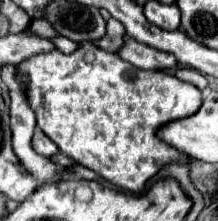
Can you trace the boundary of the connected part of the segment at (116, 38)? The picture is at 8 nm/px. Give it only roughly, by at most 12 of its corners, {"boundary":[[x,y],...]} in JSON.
{"boundary":[[110,18],[106,34],[92,44],[106,52],[122,48],[126,28]]}

